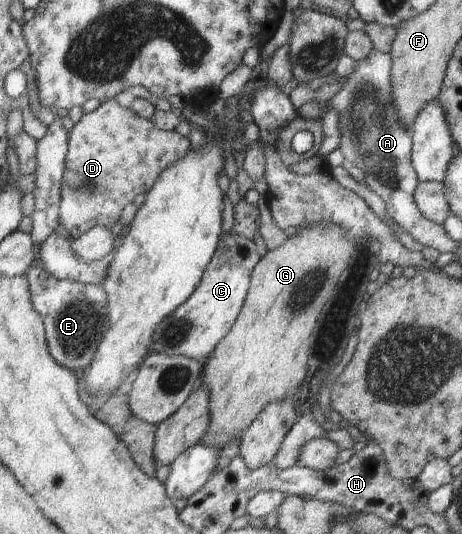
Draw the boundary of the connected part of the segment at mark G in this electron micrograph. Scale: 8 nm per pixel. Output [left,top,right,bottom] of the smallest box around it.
[201,223,356,447]

